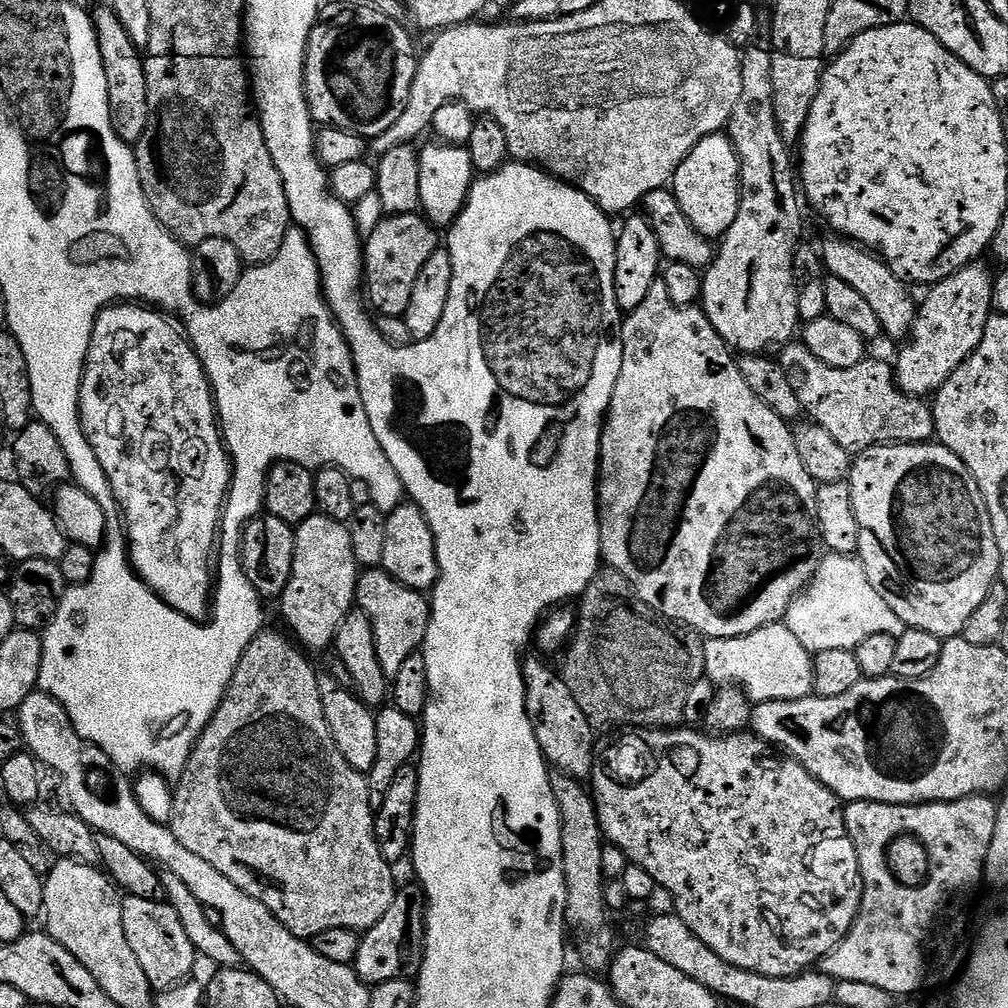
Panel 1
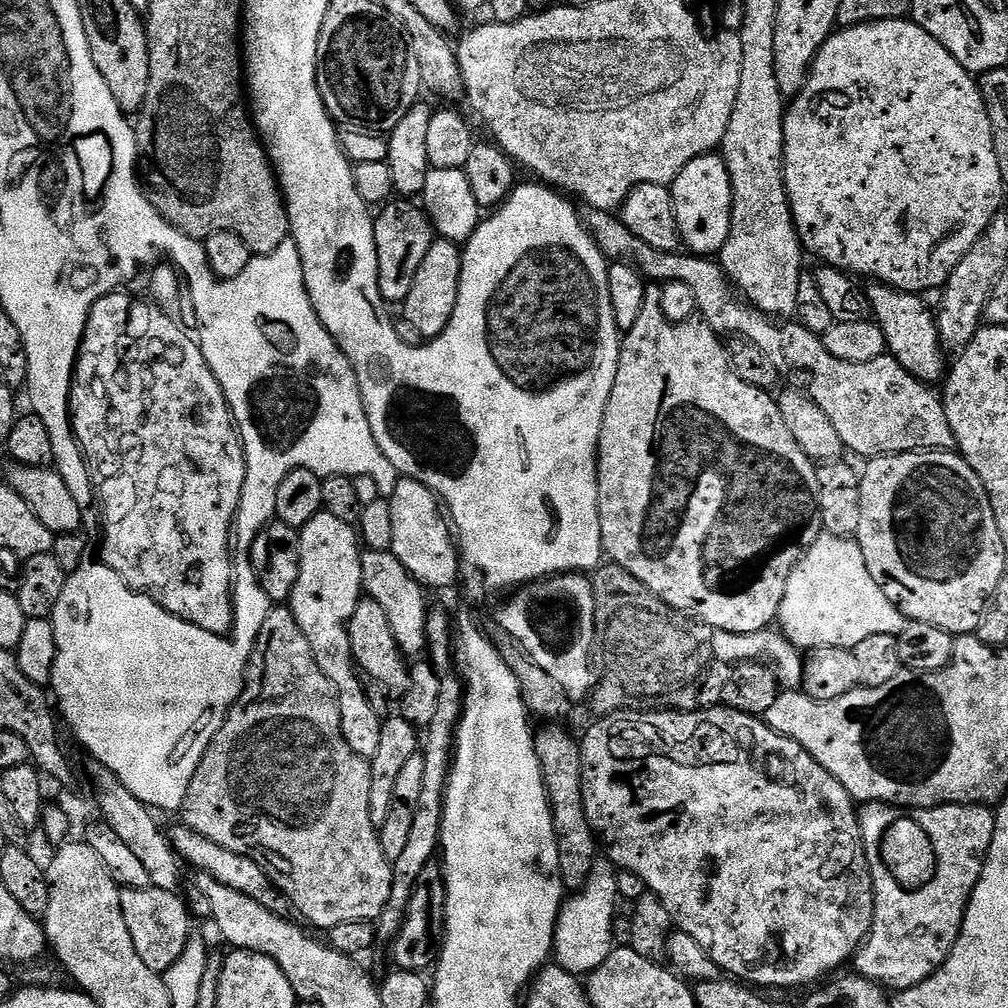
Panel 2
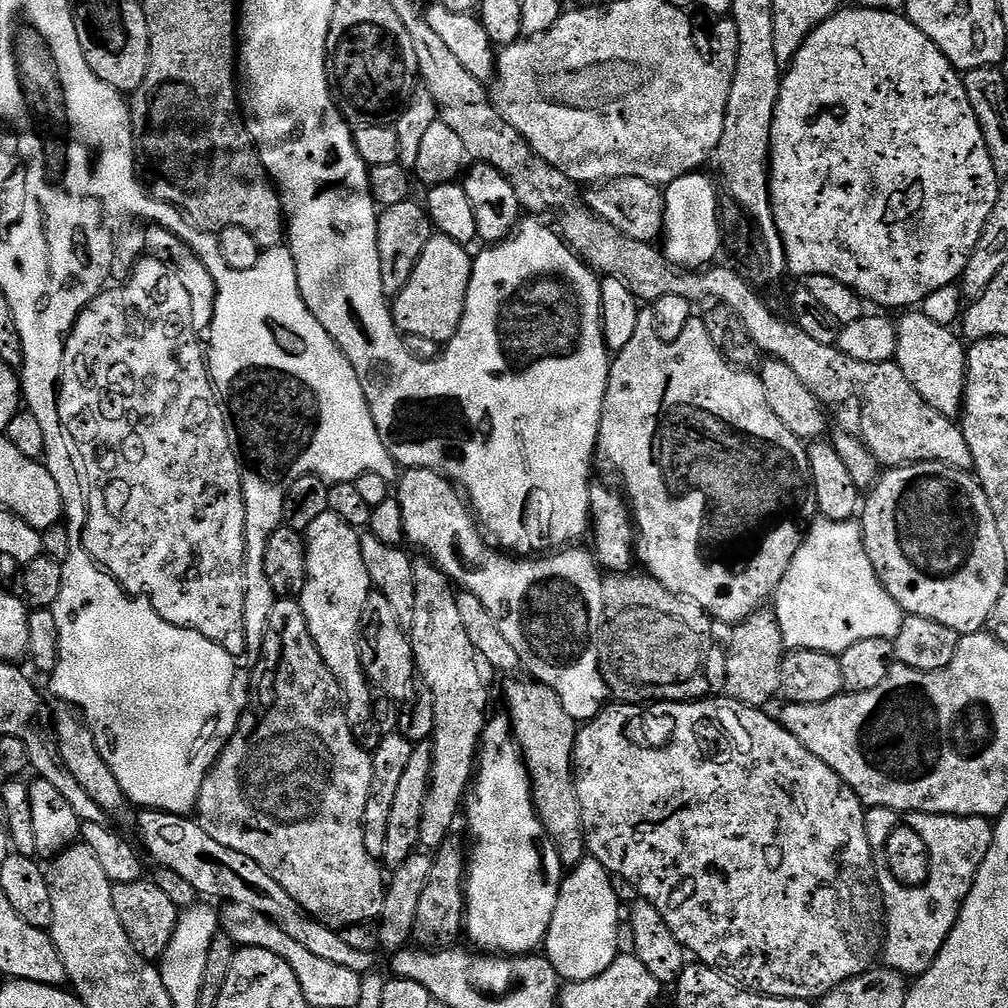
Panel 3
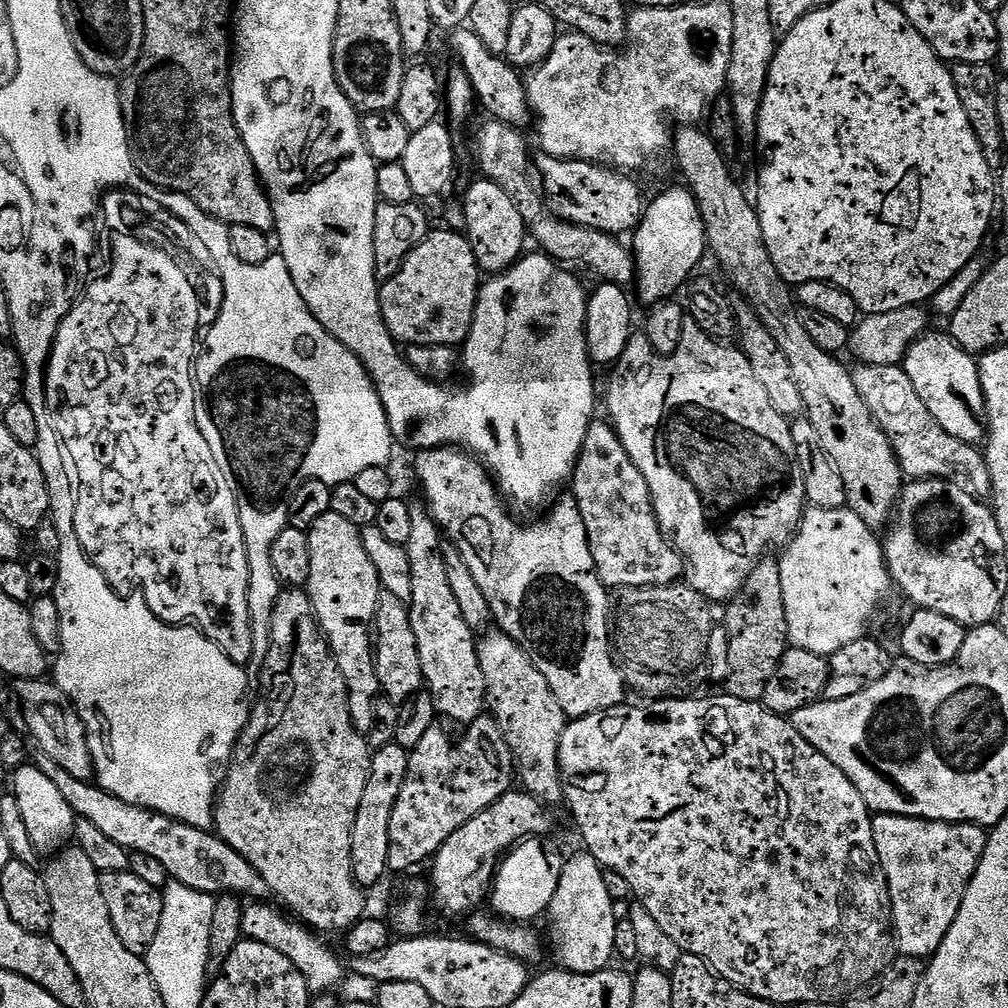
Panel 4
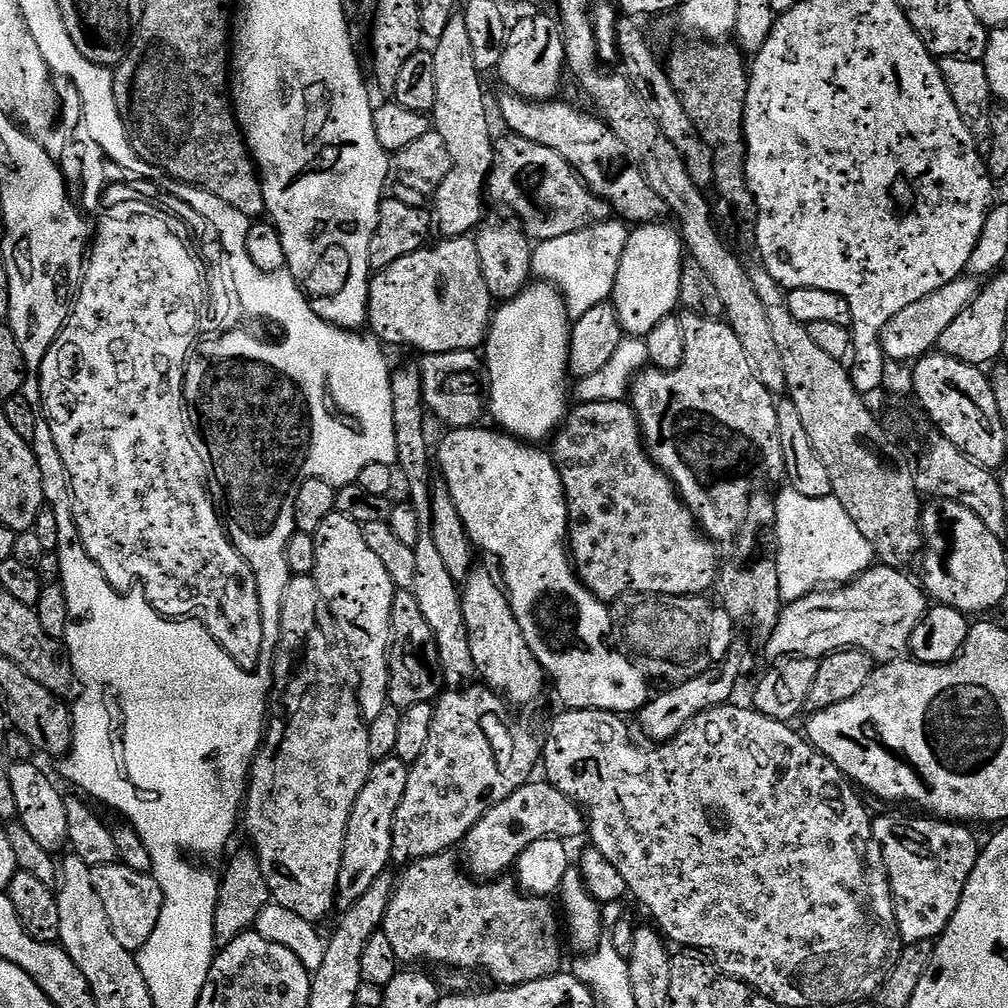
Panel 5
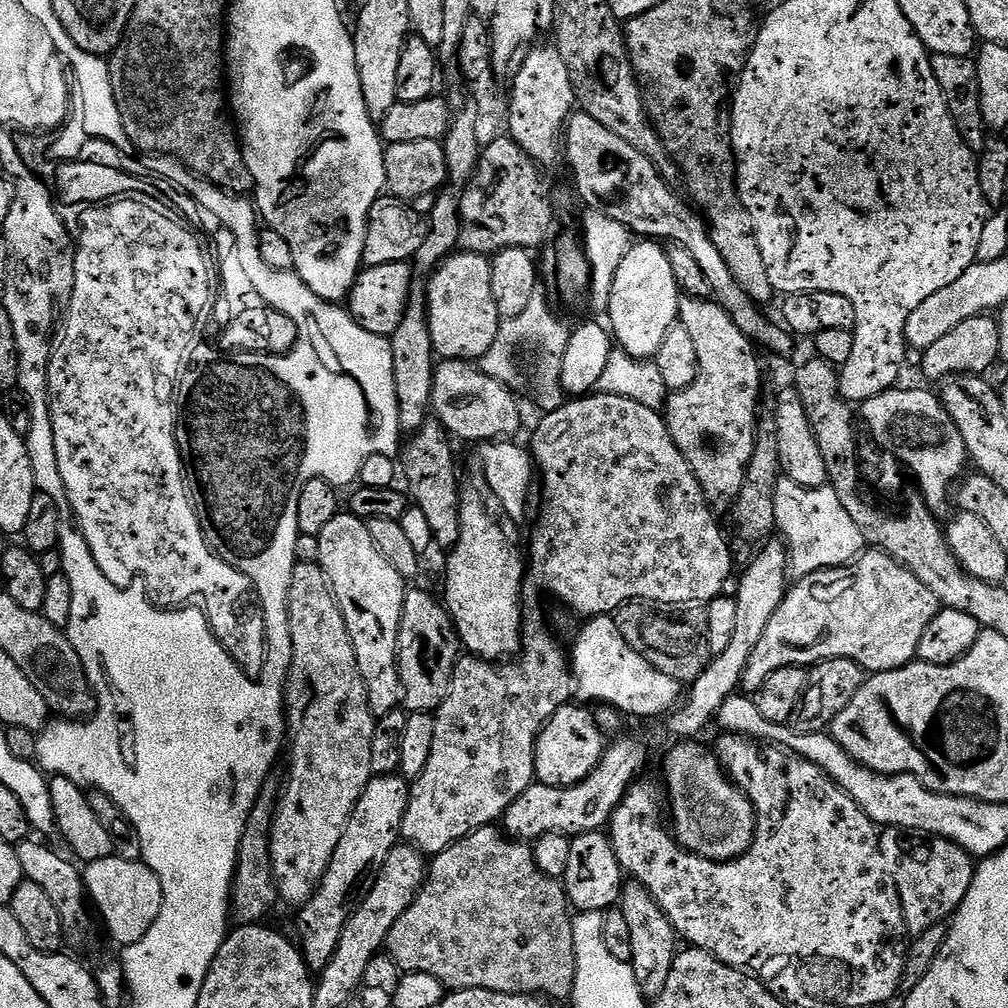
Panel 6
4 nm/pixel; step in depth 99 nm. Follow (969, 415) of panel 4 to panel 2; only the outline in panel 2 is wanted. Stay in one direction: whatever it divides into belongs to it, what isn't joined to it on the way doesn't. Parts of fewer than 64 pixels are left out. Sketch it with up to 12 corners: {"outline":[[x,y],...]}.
{"outline":[[866,291],[887,355],[943,381],[946,349],[923,295]]}

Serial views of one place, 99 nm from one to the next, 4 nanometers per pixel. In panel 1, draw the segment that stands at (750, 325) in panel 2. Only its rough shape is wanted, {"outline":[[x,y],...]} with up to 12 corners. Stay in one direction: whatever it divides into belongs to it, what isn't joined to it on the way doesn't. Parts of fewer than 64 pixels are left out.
{"outline":[[802,342],[778,359],[800,407],[842,450],[926,444],[932,409],[891,363],[826,366]]}

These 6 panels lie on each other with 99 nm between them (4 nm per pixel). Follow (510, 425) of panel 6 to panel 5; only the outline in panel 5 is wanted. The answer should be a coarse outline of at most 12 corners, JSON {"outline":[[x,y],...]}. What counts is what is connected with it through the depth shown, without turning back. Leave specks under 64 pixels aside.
{"outline":[[472,351],[419,359],[424,404],[445,427],[486,416]]}

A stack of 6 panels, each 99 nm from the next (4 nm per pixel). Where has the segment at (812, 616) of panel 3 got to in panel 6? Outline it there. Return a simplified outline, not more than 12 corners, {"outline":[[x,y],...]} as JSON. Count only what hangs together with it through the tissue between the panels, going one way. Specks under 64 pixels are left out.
{"outline":[[781,475],[777,531],[793,577],[844,567],[865,549],[829,484]]}

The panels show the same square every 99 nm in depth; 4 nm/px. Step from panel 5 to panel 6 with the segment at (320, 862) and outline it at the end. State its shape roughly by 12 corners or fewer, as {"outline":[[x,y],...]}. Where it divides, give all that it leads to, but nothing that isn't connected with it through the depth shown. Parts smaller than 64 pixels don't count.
{"outline":[[319,563],[290,578],[279,899],[322,882],[378,717]]}

